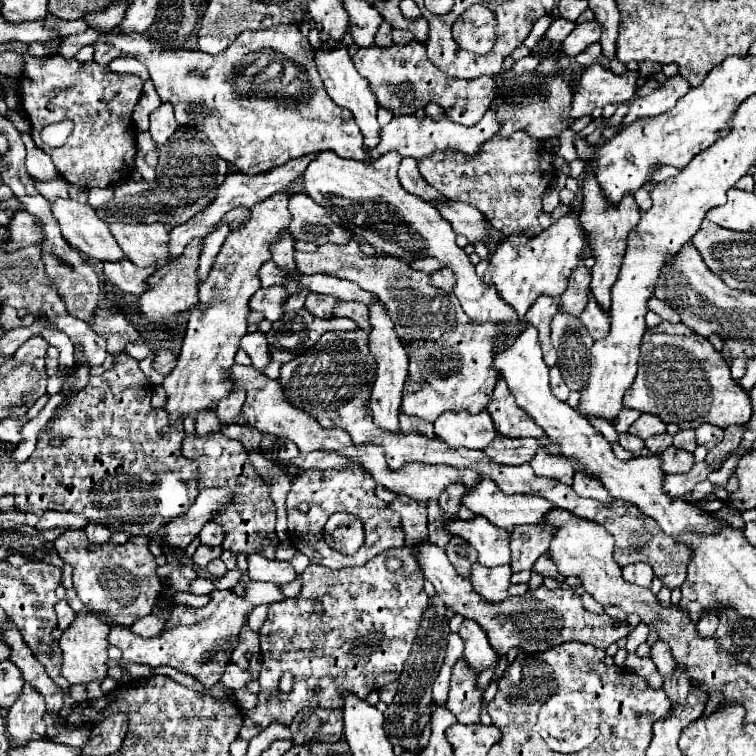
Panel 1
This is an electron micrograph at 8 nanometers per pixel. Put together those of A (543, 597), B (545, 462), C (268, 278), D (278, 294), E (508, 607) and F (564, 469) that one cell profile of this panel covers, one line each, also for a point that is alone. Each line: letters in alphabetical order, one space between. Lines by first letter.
A E
B F
C
D

